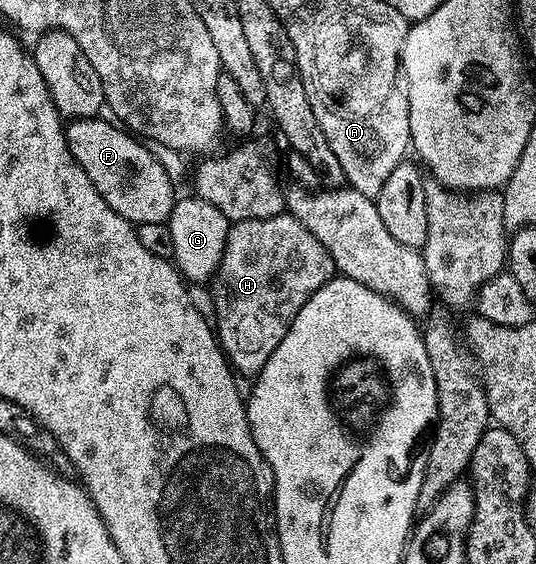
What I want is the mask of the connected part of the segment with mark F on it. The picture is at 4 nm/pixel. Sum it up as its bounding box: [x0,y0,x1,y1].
[66,116,177,227]

